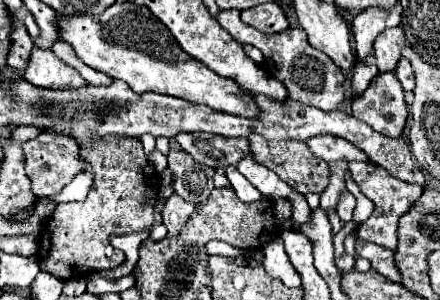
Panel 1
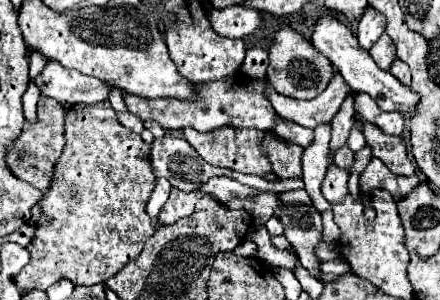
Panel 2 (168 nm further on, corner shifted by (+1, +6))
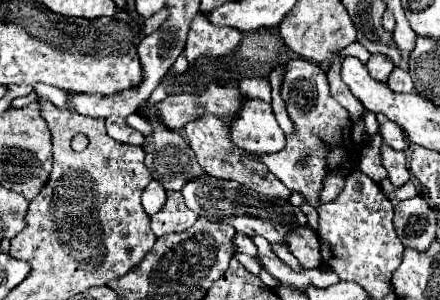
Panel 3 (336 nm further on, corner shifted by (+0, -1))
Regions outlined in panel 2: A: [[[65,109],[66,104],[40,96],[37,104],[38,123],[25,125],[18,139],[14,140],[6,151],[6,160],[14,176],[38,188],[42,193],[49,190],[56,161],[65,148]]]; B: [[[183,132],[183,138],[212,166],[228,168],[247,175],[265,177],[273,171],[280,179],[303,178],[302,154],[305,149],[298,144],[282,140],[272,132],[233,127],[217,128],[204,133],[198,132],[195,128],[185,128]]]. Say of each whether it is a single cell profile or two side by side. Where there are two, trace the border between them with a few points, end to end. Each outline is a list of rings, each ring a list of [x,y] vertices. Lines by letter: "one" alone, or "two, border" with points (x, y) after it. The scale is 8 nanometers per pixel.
A: one
B: two, border (265, 133), (258, 142), (258, 147), (265, 154), (272, 170)

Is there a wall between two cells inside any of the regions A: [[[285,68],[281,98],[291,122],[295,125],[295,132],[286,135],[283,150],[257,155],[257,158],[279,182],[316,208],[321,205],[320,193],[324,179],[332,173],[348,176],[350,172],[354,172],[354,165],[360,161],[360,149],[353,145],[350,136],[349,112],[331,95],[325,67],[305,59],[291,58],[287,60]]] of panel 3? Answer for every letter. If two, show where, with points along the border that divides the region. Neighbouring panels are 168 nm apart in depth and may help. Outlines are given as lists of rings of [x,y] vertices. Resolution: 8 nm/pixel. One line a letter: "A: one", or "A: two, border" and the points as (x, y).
A: one

